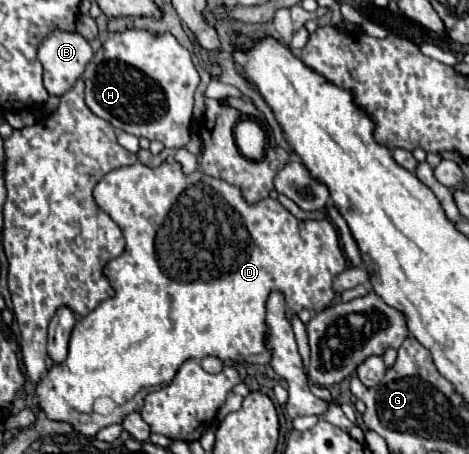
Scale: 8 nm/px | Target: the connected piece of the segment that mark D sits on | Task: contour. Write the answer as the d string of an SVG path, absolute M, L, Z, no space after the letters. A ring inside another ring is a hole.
M141 162L133 164L133 166L123 166L123 168L117 168L109 174L105 174L95 190L93 190L93 196L95 196L95 202L99 208L103 208L111 218L113 222L121 228L123 236L125 236L125 252L111 260L107 266L105 266L105 274L111 282L111 286L115 288L115 296L113 298L107 298L103 300L93 312L89 312L85 318L79 318L75 328L73 328L73 334L71 334L71 354L67 354L65 362L61 364L53 364L51 370L45 374L45 378L35 386L35 396L39 400L39 406L41 410L49 416L49 419L55 421L65 421L67 424L73 426L75 432L83 434L83 436L89 436L89 438L95 438L95 434L109 426L109 424L121 424L121 420L129 414L129 412L137 412L141 408L141 400L143 400L143 394L135 396L139 390L145 390L148 392L149 388L161 388L161 386L167 386L175 372L179 370L179 366L189 360L189 358L195 358L195 360L201 360L205 356L215 356L223 362L249 362L249 364L265 364L265 360L271 360L271 354L269 354L269 346L265 346L265 334L267 334L267 322L265 322L265 314L267 314L267 300L269 300L269 294L271 292L281 292L285 296L285 316L291 320L293 316L297 316L303 308L307 310L323 310L331 304L331 300L335 298L335 290L333 290L333 278L337 274L341 274L345 270L345 256L341 254L341 248L339 248L339 234L337 230L331 226L331 222L327 218L323 220L299 220L295 218L289 210L285 210L279 200L273 200L273 198L263 198L261 202L255 202L255 204L249 204L245 202L245 198L241 198L241 190L233 184L227 184L225 180L219 180L219 178L213 178L213 176L207 176L199 170L195 170L193 174L185 174L181 170L181 166L175 162L175 164L161 164L159 168L149 168ZM99 396L109 396L113 398L115 402L123 404L119 406L113 414L107 414L107 416L101 416L101 414L91 414L91 408L93 408L93 402L99 398Z

